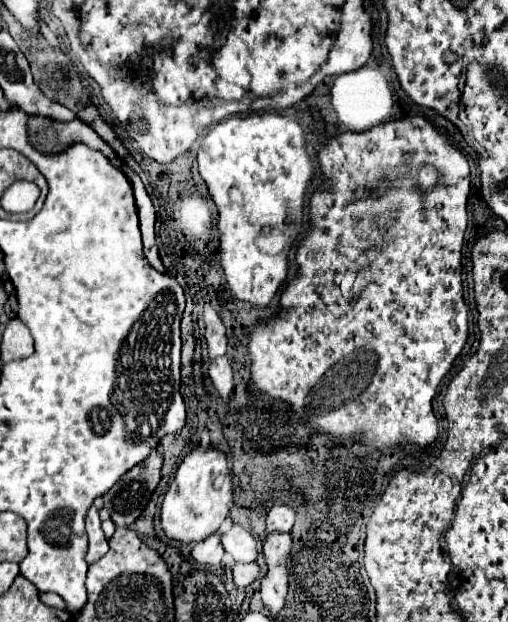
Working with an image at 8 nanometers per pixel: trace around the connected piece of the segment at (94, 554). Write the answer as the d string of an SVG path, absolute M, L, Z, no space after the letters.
M95 506L89 508L87 512L87 520L85 520L85 528L87 528L87 536L89 536L89 552L87 552L87 564L99 562L107 550L109 550L109 542L101 530L101 520L99 520L99 512Z

